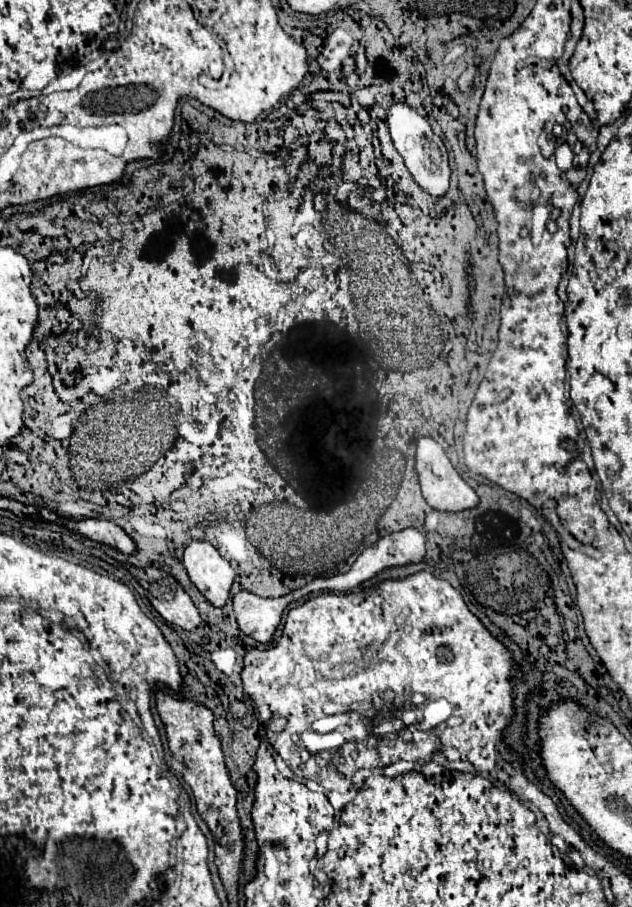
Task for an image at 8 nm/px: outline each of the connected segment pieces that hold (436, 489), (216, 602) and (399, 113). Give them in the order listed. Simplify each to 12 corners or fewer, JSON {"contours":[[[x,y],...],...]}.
{"contours":[[[430,437],[416,443],[416,471],[426,503],[438,511],[478,505]],[[210,543],[184,551],[190,581],[214,607],[226,605],[234,569]],[[408,103],[388,127],[414,181],[440,197],[450,185],[444,141]]]}

